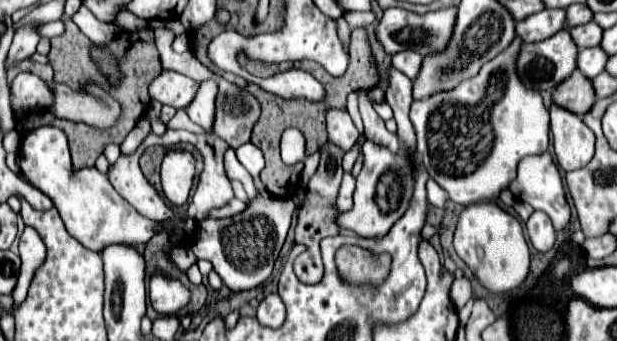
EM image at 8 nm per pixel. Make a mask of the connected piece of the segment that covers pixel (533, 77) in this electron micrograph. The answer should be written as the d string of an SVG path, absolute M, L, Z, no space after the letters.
M560 30L558 34L542 42L522 46L522 54L518 60L518 74L522 74L522 82L526 82L526 86L532 86L536 90L552 90L576 70L576 60L578 60L578 46L574 38L570 36L568 30Z

